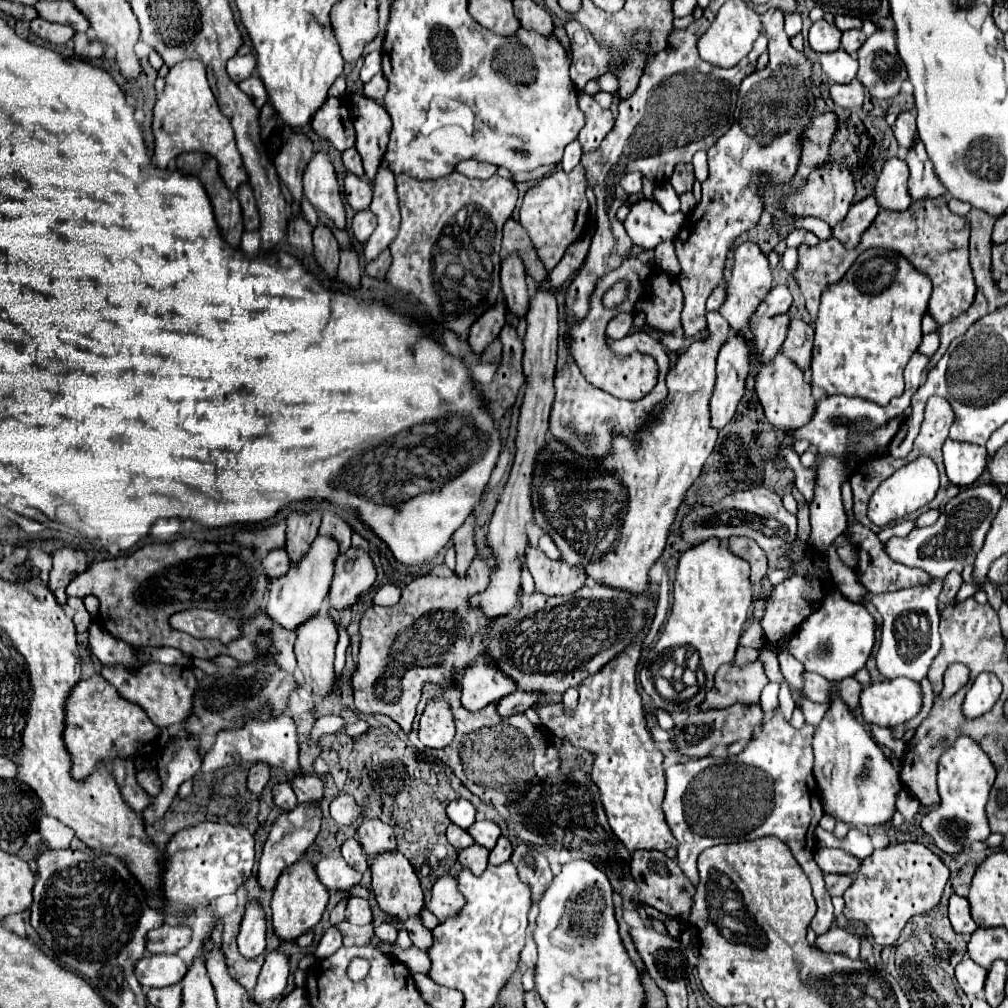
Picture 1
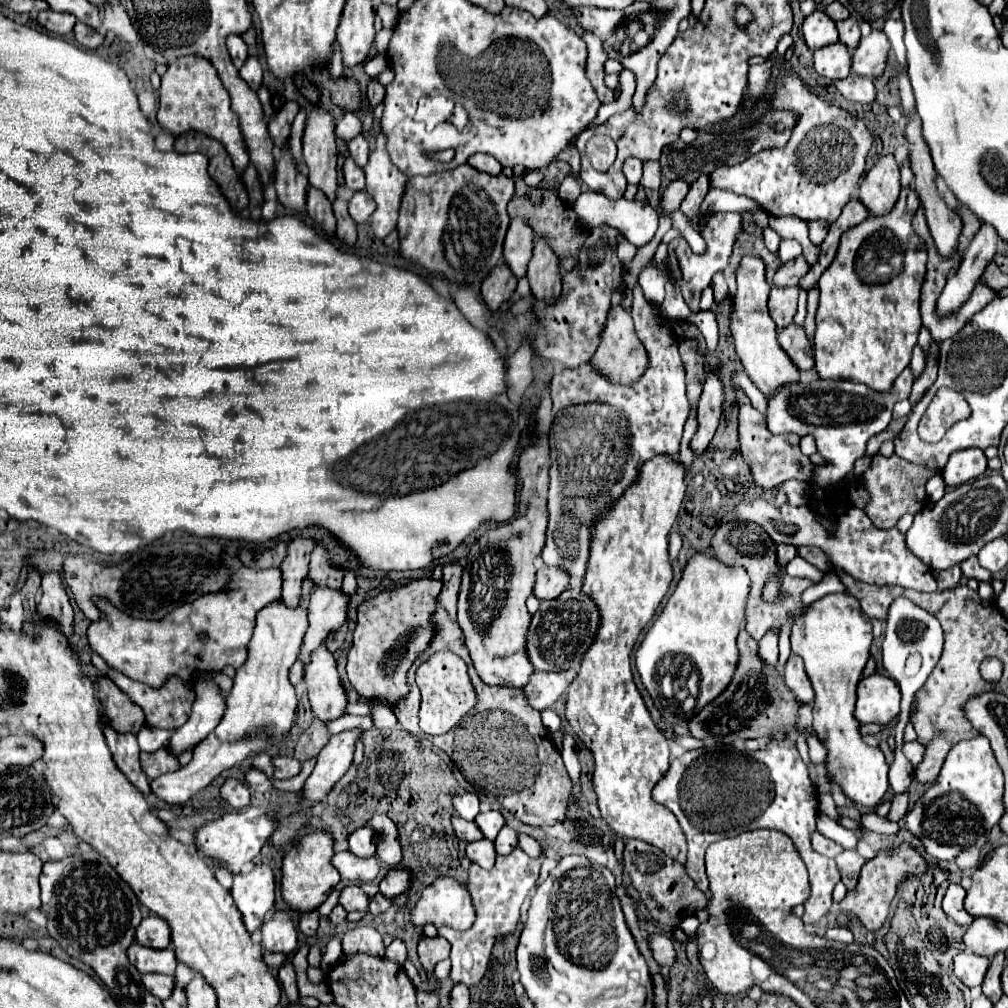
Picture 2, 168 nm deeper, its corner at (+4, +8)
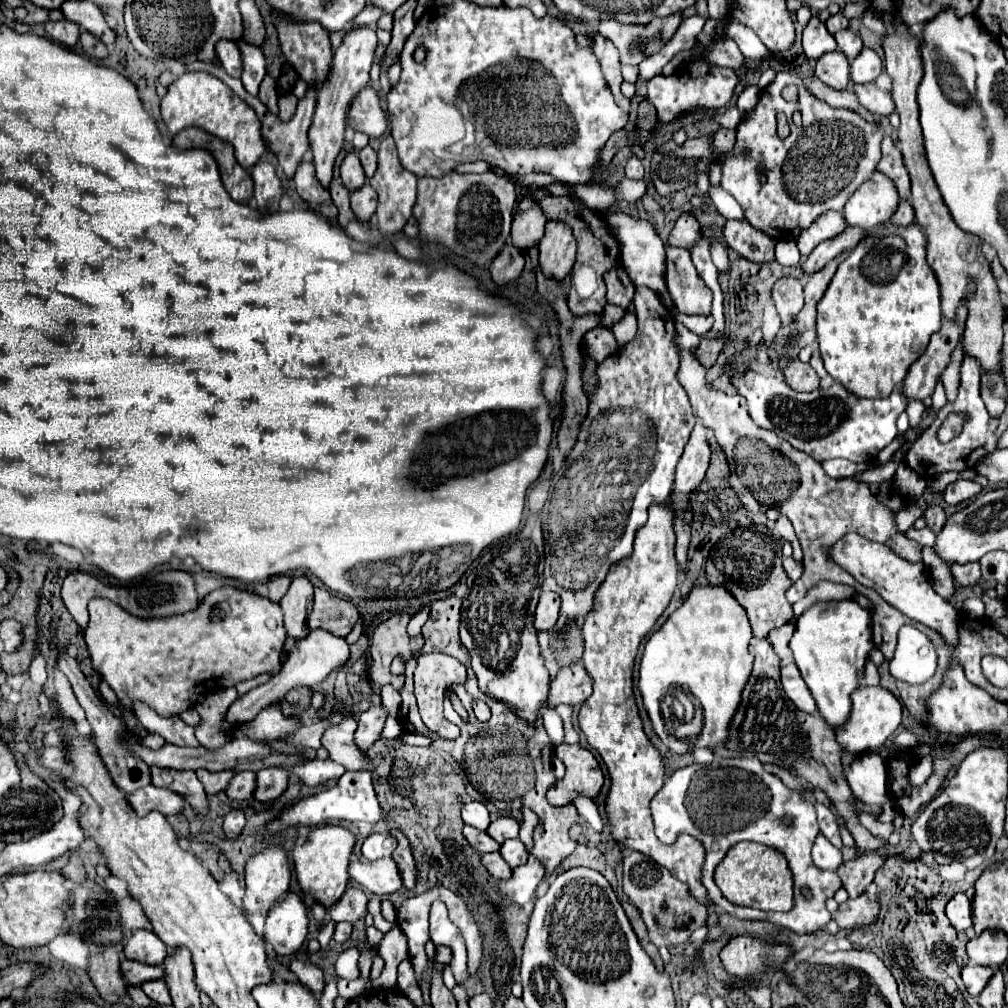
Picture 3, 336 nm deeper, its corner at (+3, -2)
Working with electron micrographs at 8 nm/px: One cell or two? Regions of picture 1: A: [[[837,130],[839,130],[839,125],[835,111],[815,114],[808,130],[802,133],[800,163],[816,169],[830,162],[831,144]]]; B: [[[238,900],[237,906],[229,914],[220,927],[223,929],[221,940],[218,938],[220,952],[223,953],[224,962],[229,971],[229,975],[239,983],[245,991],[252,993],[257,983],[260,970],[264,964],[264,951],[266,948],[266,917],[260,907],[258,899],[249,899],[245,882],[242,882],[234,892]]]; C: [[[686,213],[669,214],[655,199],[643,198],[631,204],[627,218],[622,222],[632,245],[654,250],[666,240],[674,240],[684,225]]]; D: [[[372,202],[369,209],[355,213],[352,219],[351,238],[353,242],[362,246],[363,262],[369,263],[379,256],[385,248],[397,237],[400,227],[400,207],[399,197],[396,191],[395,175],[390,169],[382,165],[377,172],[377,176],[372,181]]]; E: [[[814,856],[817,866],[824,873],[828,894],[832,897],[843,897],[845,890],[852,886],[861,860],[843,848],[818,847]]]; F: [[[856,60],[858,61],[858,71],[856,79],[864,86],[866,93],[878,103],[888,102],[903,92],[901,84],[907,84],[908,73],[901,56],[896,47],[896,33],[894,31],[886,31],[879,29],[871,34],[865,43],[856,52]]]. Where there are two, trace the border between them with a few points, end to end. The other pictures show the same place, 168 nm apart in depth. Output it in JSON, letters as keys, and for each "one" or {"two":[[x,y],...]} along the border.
{"A":"one","B":{"two":[[248,898],[235,937],[236,946],[238,951],[249,959],[260,954],[263,955]]},"C":"one","D":{"two":[[370,208],[370,211],[376,218],[376,225],[373,233],[362,246]]},"E":{"two":[[854,874],[827,873],[824,875]]},"F":"one"}

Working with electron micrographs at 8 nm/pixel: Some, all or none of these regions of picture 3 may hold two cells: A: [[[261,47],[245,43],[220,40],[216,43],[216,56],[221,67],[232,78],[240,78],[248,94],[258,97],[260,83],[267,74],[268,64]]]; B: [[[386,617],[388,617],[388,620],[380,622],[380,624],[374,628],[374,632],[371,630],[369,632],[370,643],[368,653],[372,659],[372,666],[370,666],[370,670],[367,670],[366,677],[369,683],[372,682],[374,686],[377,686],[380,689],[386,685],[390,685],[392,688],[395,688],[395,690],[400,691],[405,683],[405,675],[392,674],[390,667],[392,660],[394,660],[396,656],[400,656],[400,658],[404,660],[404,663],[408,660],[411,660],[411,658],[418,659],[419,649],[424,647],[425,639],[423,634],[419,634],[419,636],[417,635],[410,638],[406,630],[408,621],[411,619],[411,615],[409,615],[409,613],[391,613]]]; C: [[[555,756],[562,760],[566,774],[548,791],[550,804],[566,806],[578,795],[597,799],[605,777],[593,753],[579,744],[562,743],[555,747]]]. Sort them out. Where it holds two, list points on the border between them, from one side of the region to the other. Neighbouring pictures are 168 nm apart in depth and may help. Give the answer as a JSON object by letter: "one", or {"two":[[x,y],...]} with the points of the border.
{"A":{"two":[[237,42],[241,52],[242,63],[240,77]]},"B":"one","C":"one"}

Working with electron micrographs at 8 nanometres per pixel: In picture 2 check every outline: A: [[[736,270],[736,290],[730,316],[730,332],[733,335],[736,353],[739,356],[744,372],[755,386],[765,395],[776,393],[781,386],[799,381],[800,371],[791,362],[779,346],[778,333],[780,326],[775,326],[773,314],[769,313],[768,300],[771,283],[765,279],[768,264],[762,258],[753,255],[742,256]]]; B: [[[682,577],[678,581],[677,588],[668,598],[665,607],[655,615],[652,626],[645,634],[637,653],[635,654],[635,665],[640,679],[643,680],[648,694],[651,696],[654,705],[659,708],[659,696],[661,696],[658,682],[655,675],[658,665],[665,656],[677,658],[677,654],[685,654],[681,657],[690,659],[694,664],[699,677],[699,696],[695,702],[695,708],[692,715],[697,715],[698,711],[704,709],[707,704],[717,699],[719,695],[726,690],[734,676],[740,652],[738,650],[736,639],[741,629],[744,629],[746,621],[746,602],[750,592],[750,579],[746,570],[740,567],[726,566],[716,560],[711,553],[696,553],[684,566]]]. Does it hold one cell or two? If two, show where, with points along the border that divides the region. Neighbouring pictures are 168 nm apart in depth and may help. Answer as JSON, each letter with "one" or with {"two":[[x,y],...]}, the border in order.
{"A":"one","B":"one"}

